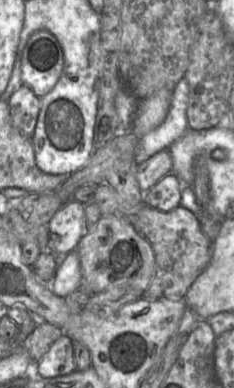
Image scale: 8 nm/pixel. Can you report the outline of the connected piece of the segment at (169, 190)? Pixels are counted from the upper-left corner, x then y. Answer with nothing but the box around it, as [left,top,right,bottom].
[143,172,181,212]

